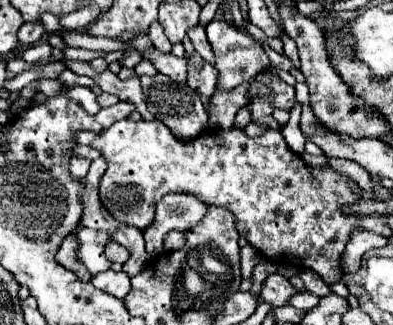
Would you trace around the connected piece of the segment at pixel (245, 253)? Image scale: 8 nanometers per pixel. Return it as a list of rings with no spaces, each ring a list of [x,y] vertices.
[[[244,245],[240,249],[240,261],[242,261],[242,279],[250,279],[254,265],[260,261],[260,253],[252,245]]]

